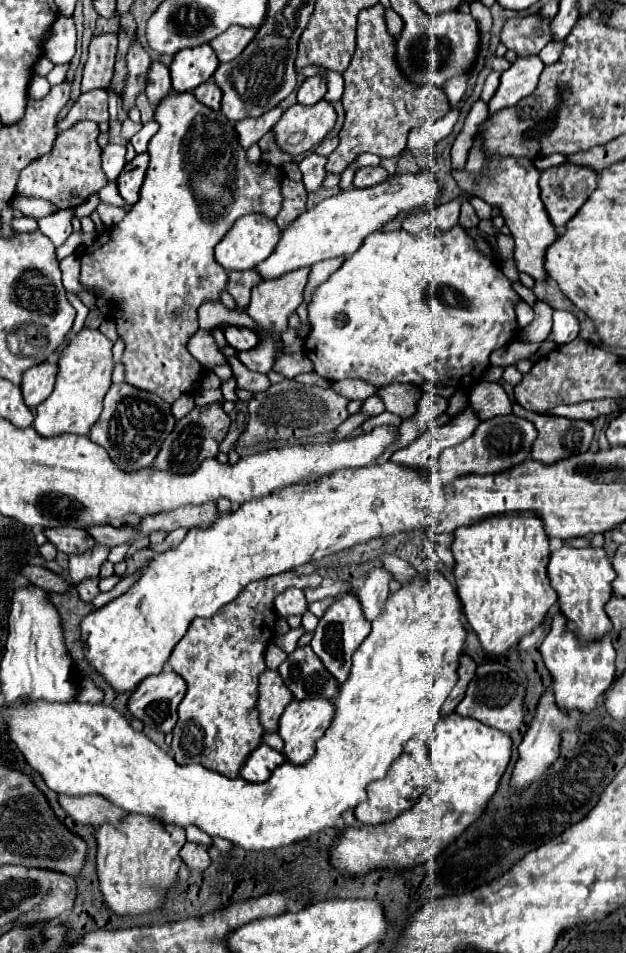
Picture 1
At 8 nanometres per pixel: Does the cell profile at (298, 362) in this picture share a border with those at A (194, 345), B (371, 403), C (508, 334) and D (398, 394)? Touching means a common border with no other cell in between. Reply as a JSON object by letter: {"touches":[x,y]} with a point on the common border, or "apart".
{"A":"apart","B":"apart","C":{"touches":[308,359]},"D":"apart"}

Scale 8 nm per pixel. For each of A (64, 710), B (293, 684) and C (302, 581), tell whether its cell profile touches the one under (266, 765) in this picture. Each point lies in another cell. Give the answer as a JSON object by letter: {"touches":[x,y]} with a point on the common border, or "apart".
{"A":{"touches":[264,780]},"B":"apart","C":{"touches":[247,758]}}

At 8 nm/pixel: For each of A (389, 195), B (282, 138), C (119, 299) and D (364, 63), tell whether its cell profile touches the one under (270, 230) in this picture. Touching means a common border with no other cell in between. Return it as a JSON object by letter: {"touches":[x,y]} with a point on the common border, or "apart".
{"A":{"touches":[273,251]},"B":"apart","C":{"touches":[227,232]},"D":"apart"}

